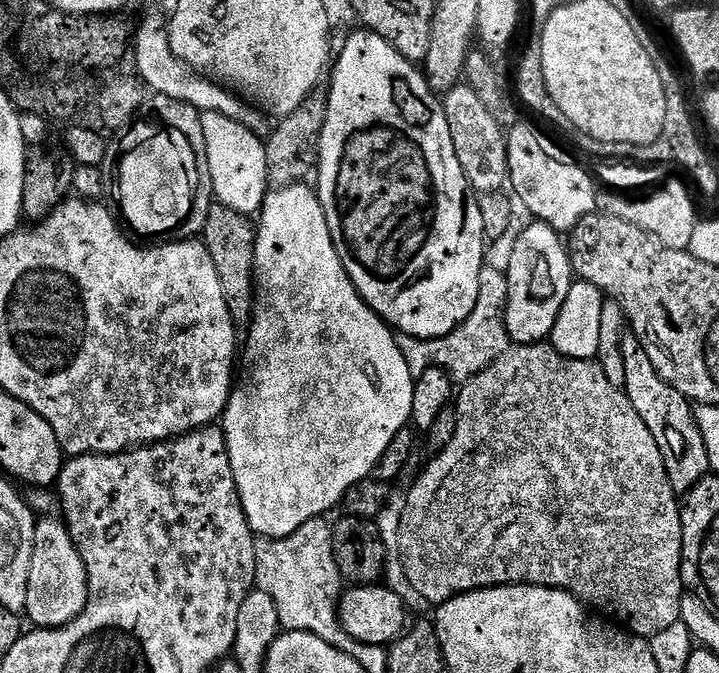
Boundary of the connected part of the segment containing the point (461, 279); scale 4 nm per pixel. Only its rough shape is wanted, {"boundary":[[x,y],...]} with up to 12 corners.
{"boundary":[[356,30],[314,188],[358,294],[438,339],[479,206],[427,75]]}

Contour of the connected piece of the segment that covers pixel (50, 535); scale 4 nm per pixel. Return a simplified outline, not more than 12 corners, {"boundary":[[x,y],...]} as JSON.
{"boundary":[[59,519],[34,530],[24,612],[68,624],[88,601],[86,566]]}

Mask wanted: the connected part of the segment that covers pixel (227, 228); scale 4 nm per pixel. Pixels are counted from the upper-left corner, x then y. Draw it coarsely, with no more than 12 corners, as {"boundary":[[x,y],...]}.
{"boundary":[[213,203],[202,242],[237,325],[252,319],[256,228]]}

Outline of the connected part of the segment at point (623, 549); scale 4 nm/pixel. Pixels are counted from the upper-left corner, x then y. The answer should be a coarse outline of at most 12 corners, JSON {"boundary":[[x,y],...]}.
{"boundary":[[509,346],[404,496],[439,606],[681,623],[682,504],[595,359]]}

